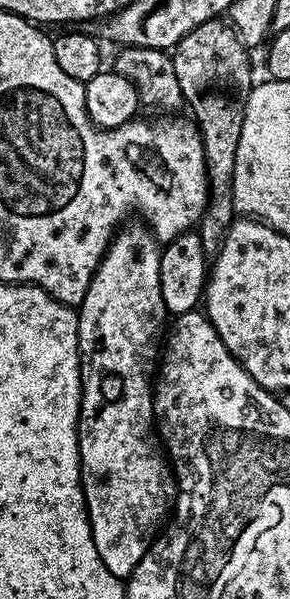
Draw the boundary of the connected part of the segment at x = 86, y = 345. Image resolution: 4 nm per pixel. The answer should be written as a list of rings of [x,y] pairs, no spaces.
[[[144,223],[128,225],[118,228],[113,242],[109,245],[109,250],[105,252],[105,258],[101,260],[91,279],[91,287],[87,287],[87,295],[83,299],[83,303],[76,310],[77,349],[81,352],[81,414],[77,416],[77,450],[81,456],[81,486],[85,492],[85,509],[89,512],[89,526],[95,543],[95,551],[99,551],[99,559],[103,559],[103,567],[107,567],[107,571],[111,571],[111,575],[122,579],[128,579],[131,571],[135,571],[139,559],[143,559],[143,555],[158,536],[159,530],[166,524],[177,499],[177,479],[173,475],[173,466],[169,464],[167,454],[155,432],[153,415],[155,374],[159,369],[159,354],[163,349],[163,334],[167,329],[163,291],[159,287],[161,249],[148,225]]]

